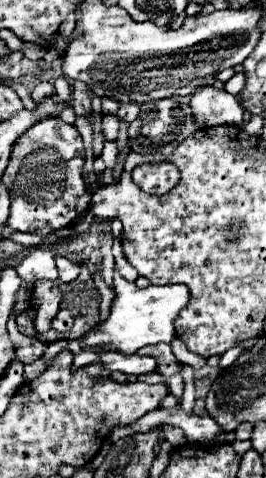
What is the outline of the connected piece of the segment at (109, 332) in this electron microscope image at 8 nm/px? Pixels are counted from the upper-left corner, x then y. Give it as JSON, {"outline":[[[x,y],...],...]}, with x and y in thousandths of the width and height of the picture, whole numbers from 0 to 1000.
{"outline":[[[436,569],[429,607],[436,607],[436,623],[421,632],[414,661],[346,690],[338,707],[323,711],[331,724],[361,728],[361,724],[391,720],[406,732],[451,732],[466,741],[504,741],[534,724],[594,720],[594,715],[639,720],[662,707],[654,665],[677,657],[677,649],[699,640],[707,623],[714,623],[707,598],[624,594],[624,598],[556,598],[556,603],[526,607]]]}

